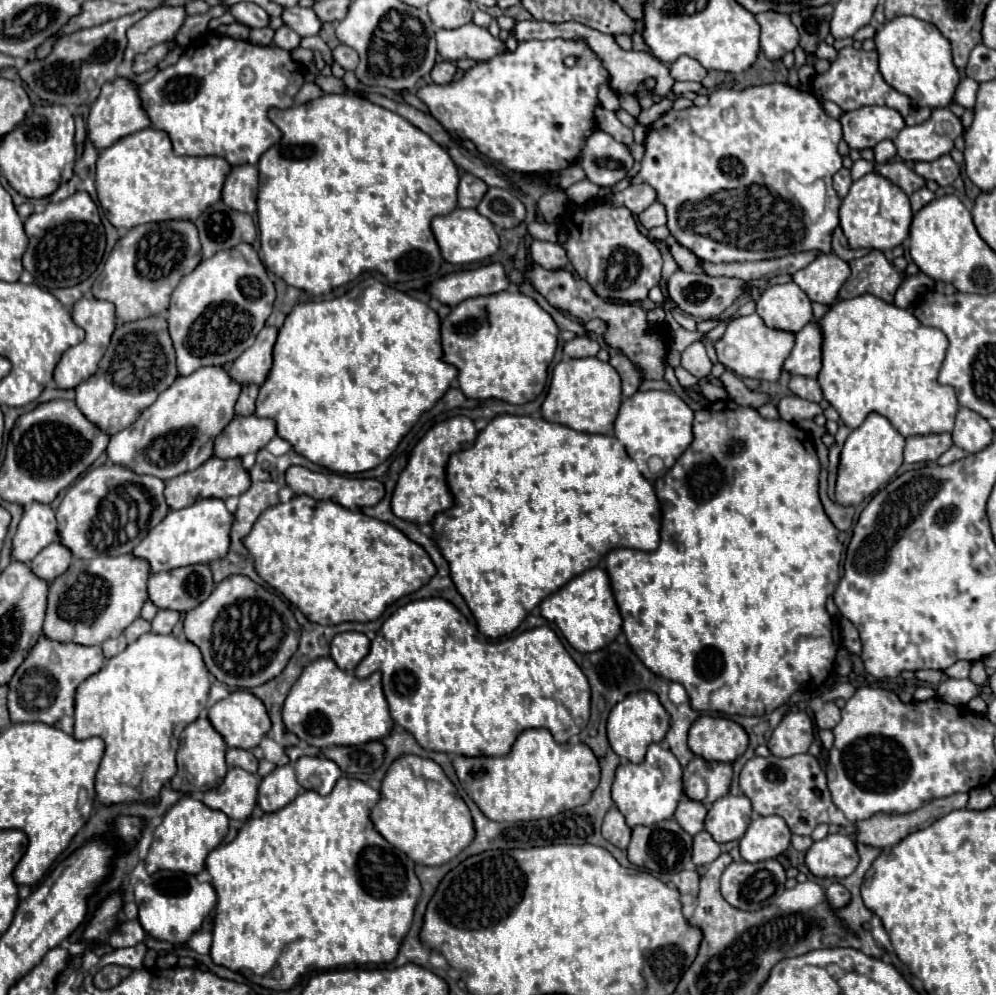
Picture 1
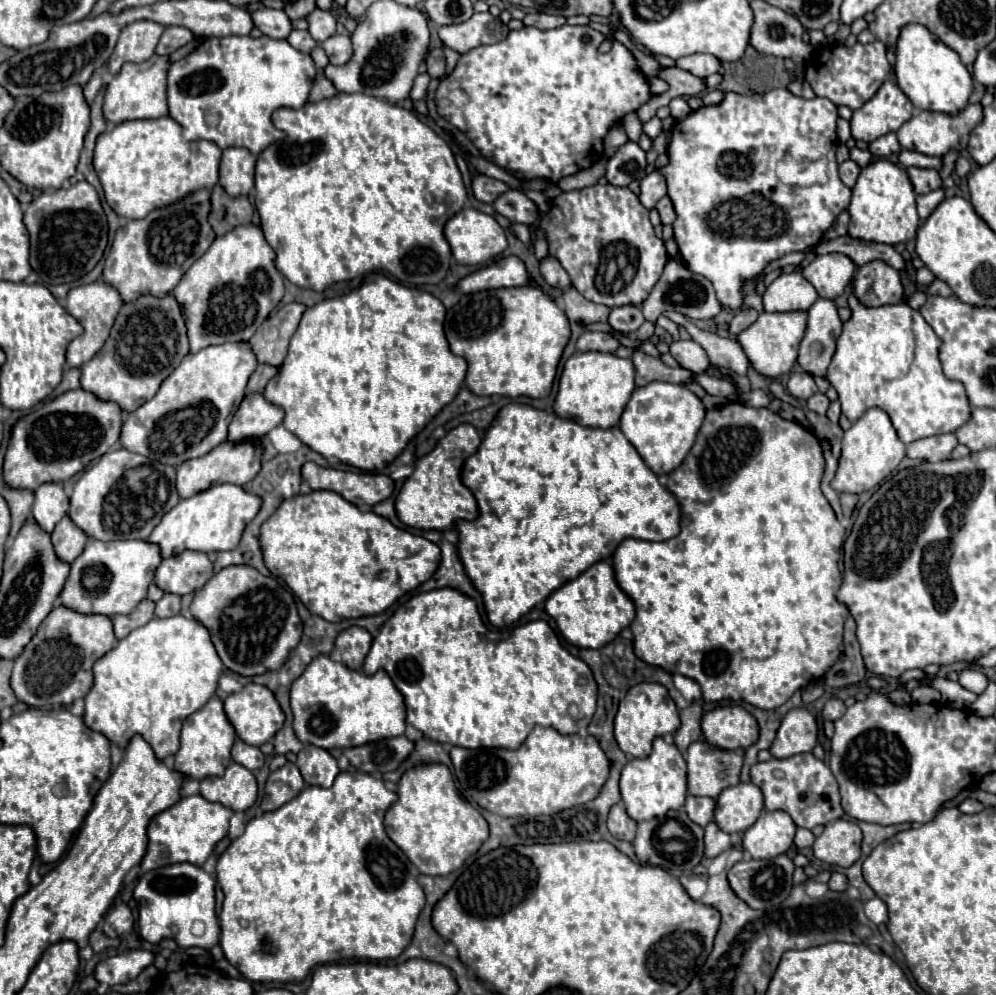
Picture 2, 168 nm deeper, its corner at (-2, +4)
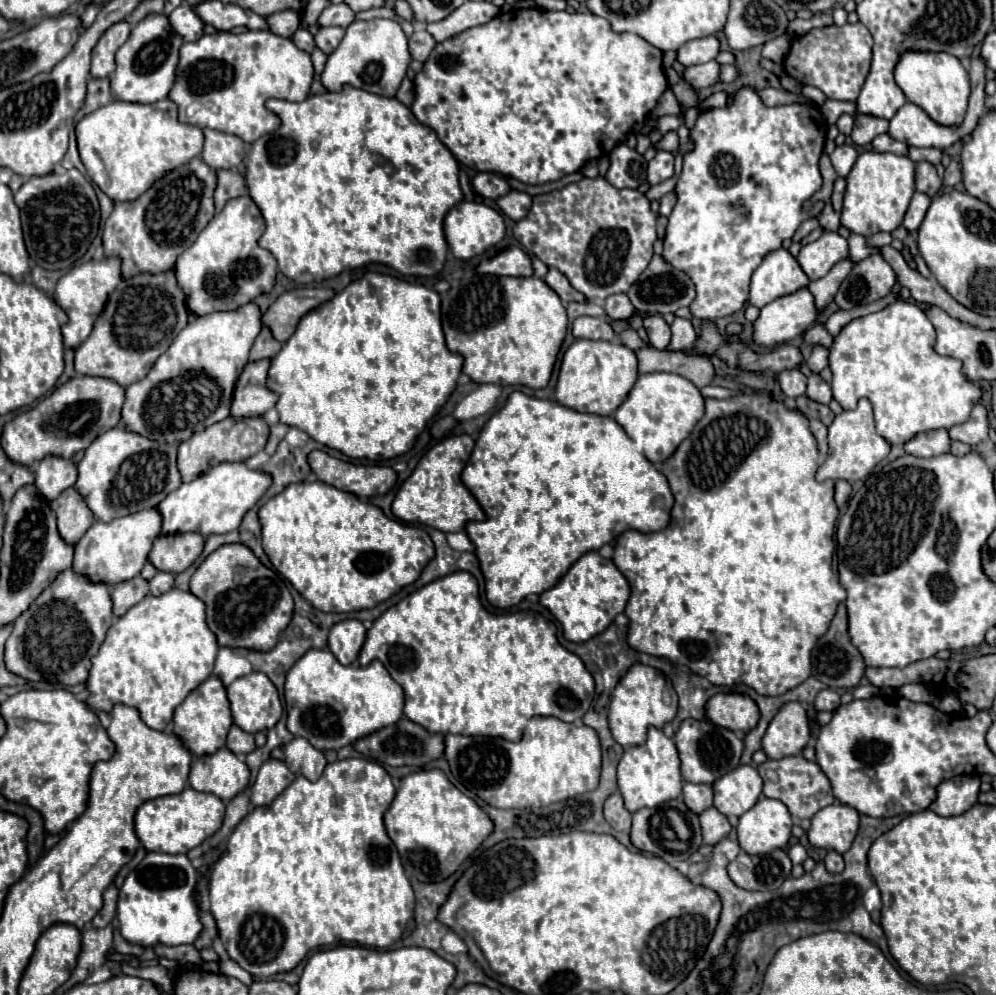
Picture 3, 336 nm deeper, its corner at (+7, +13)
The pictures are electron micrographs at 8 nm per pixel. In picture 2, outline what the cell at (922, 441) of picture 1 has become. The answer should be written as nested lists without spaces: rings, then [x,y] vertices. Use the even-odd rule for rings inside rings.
[[[953,433],[925,437],[925,439],[917,439],[917,441],[907,445],[907,457],[937,463],[937,461],[949,459],[955,445],[957,445],[957,439]]]

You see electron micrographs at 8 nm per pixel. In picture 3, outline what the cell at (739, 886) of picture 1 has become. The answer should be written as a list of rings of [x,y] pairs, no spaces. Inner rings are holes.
[[[774,850],[764,856],[750,856],[740,852],[736,860],[728,864],[728,876],[734,884],[746,890],[778,890],[786,878],[790,878],[792,862],[786,850]]]

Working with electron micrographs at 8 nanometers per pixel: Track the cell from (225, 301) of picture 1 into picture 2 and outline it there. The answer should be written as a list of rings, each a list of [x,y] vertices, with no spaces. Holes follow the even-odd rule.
[[[247,223],[217,237],[207,249],[207,253],[187,269],[181,283],[175,287],[173,295],[179,301],[187,321],[191,353],[207,345],[219,345],[225,341],[249,341],[253,337],[255,329],[267,319],[267,315],[277,307],[277,303],[285,293],[283,275],[277,271],[273,261],[275,261],[275,251],[265,241],[261,227]]]

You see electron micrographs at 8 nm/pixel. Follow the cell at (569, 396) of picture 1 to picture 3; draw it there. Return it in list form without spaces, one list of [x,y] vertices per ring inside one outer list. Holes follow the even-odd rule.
[[[574,340],[574,344],[564,352],[560,364],[554,400],[566,408],[574,408],[576,412],[612,416],[614,410],[624,402],[636,378],[636,354],[624,344],[604,340]]]

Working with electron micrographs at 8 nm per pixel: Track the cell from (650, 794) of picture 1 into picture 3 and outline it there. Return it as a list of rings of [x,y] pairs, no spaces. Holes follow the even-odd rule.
[[[648,728],[646,744],[628,748],[618,762],[618,790],[624,798],[628,812],[636,812],[640,808],[654,808],[672,798],[678,798],[682,792],[682,776],[674,740],[658,728]]]

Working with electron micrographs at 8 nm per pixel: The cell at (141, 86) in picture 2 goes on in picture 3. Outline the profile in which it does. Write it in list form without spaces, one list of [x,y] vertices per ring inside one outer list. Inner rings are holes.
[[[148,14],[142,22],[132,28],[130,38],[116,52],[116,70],[110,78],[110,90],[116,100],[152,104],[168,98],[174,84],[174,70],[178,64],[178,50],[182,38],[172,32],[168,18],[162,14]]]

